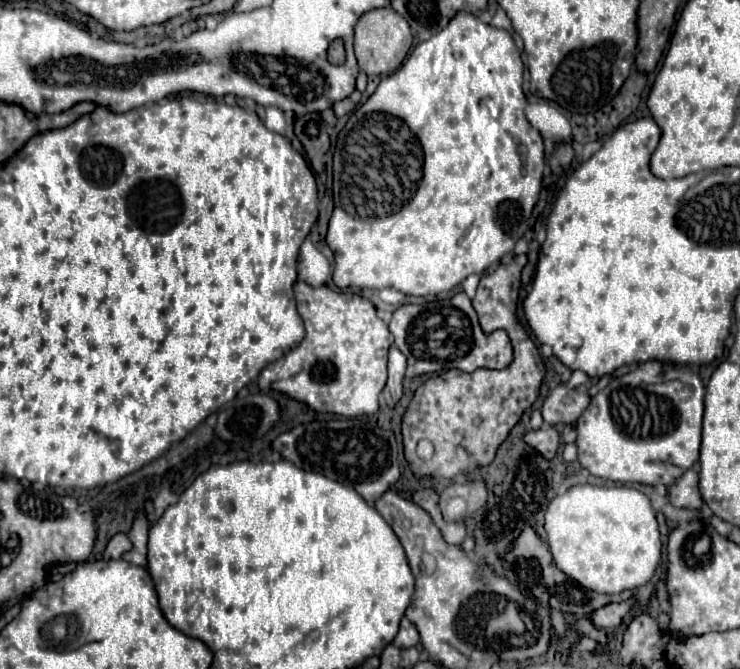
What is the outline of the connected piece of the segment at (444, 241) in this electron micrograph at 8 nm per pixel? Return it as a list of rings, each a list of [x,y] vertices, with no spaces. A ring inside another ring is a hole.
[[[460,11],[446,29],[432,35],[428,41],[420,43],[408,59],[392,75],[384,77],[374,91],[374,95],[360,105],[348,119],[346,127],[338,135],[338,145],[334,151],[334,213],[328,225],[326,243],[334,251],[334,283],[336,287],[368,287],[386,289],[394,287],[406,295],[438,295],[454,289],[468,275],[480,275],[492,263],[498,263],[506,253],[510,253],[518,239],[528,231],[528,219],[538,201],[544,173],[544,145],[542,137],[526,119],[526,97],[520,89],[524,75],[524,65],[520,51],[508,31],[486,25],[478,17]]]

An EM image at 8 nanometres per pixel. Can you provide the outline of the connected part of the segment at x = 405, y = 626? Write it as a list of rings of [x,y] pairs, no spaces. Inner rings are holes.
[[[406,617],[402,619],[402,623],[400,623],[400,631],[398,631],[398,635],[394,637],[392,643],[394,643],[396,647],[400,647],[400,649],[408,649],[408,647],[416,647],[416,645],[420,645],[420,635],[418,635],[416,627],[414,627],[412,623],[408,623]]]

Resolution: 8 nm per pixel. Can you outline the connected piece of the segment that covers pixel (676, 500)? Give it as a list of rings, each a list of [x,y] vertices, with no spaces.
[[[694,465],[668,489],[670,503],[674,507],[684,507],[684,509],[702,509],[704,501],[700,497],[698,481],[700,481],[700,467]]]

